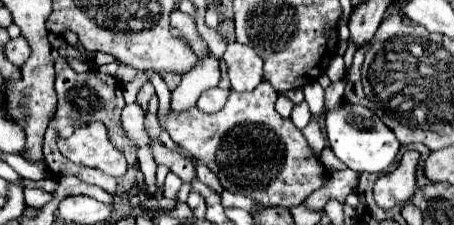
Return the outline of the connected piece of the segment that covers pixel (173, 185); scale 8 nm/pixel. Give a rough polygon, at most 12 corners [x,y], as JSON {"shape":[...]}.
{"shape":[[173,172],[165,178],[163,196],[175,200],[183,182]]}

